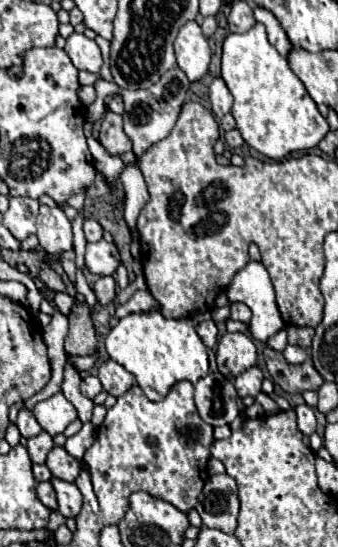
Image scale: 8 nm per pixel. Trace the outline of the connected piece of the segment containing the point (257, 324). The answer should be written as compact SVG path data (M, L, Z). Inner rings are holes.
M251 260L243 270L239 270L227 288L227 296L231 302L243 302L251 308L253 318L249 322L249 330L255 340L267 342L269 336L285 328L275 302L271 278L261 262Z

